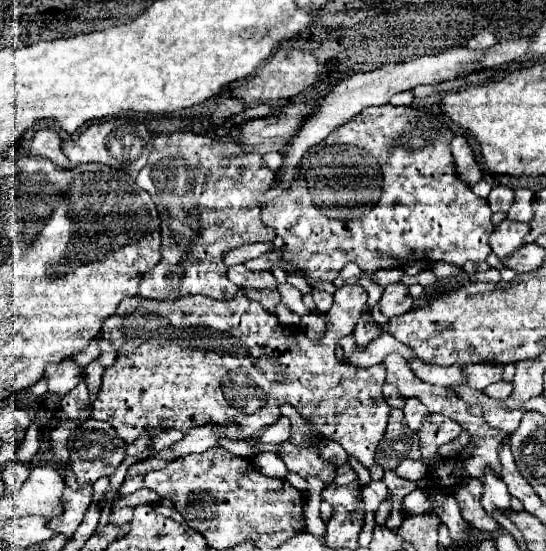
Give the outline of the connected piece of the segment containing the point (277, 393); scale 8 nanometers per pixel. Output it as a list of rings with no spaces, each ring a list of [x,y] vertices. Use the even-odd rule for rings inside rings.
[[[345,284],[337,288],[331,308],[333,314],[329,314],[335,316],[335,324],[327,324],[323,340],[315,342],[301,328],[281,326],[273,314],[257,302],[247,300],[243,294],[235,296],[233,302],[219,302],[207,296],[187,296],[173,302],[151,302],[139,300],[137,296],[127,298],[117,314],[103,322],[101,338],[109,340],[119,350],[119,356],[103,374],[103,384],[93,402],[91,416],[109,422],[127,444],[135,442],[147,430],[152,439],[159,430],[173,428],[187,432],[189,428],[203,424],[233,424],[241,430],[229,430],[229,440],[251,440],[257,438],[265,426],[275,424],[281,418],[279,408],[283,404],[291,404],[317,428],[319,436],[339,442],[349,458],[363,462],[371,470],[372,480],[381,480],[385,470],[375,464],[375,450],[385,434],[389,418],[389,406],[383,402],[381,392],[385,364],[357,368],[335,358],[337,340],[353,332],[365,304],[367,292],[363,286]]]

